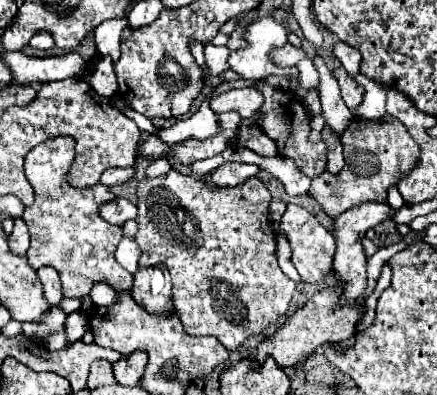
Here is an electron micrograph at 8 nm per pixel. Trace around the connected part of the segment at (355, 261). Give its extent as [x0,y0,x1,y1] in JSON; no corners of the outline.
[333,203,391,305]

